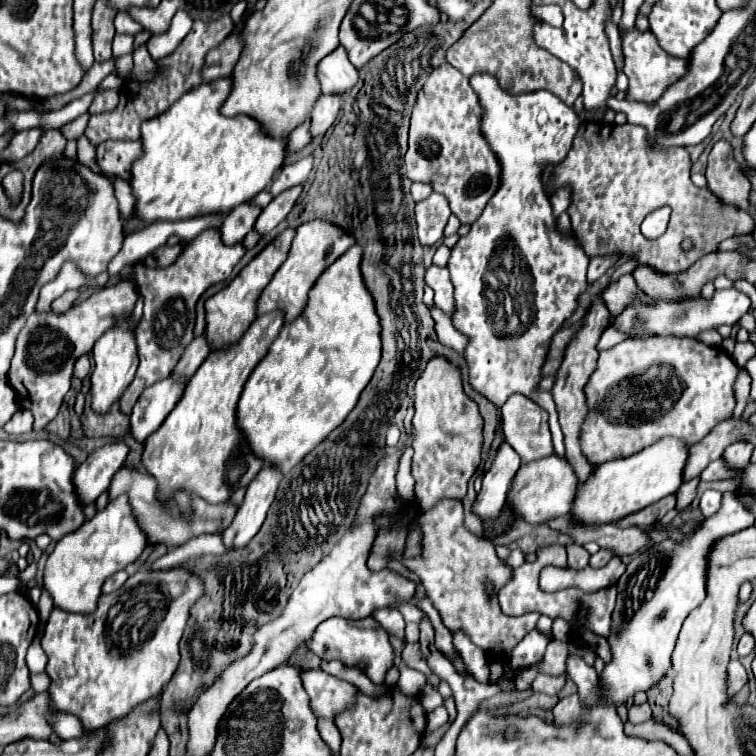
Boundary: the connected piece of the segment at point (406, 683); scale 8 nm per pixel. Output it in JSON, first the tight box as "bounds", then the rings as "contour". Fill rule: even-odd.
{"bounds":[388,634,426,696],"contour":[[[388,634],[388,636],[392,638],[392,646],[396,646],[396,662],[394,662],[394,666],[396,666],[398,672],[400,672],[398,686],[400,686],[406,694],[420,696],[426,685],[425,676],[417,670],[412,670],[402,662],[402,656],[400,656],[400,654],[402,654],[402,642],[400,642],[396,636],[392,636],[392,634]]]}

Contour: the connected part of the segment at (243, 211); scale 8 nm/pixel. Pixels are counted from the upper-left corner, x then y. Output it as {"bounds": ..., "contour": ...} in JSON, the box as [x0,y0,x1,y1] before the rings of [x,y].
{"bounds":[220,202,262,246],"contour":[[[248,202],[236,206],[234,210],[230,210],[220,226],[220,238],[224,238],[224,242],[228,246],[236,244],[236,242],[242,242],[244,236],[254,228],[254,222],[258,218],[262,208],[258,206],[252,206]]]}

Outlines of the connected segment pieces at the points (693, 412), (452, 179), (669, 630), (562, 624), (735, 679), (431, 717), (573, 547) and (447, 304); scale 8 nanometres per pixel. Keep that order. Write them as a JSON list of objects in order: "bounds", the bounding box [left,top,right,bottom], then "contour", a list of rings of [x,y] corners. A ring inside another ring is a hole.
[{"bounds":[580,336,740,466],"contour":[[[650,336],[642,340],[626,340],[612,350],[600,352],[598,368],[586,384],[590,414],[580,434],[580,446],[584,456],[590,464],[598,466],[614,458],[632,456],[664,436],[682,438],[688,446],[694,446],[718,422],[732,416],[732,410],[736,406],[732,386],[738,370],[740,368],[720,346],[710,348],[694,338]]]},{"bounds":[404,64,500,224],"contour":[[[450,64],[438,66],[420,88],[416,106],[412,106],[408,152],[404,156],[406,174],[412,182],[430,182],[434,174],[446,176],[446,184],[440,186],[450,204],[452,214],[462,224],[472,224],[486,202],[500,188],[500,162],[486,144],[480,128],[482,106],[470,82]],[[430,140],[430,142],[422,142]]]},{"bounds":[600,492,754,706],"contour":[[[724,492],[718,514],[706,518],[700,524],[700,530],[690,534],[682,544],[664,540],[642,550],[626,566],[626,572],[616,582],[618,602],[612,614],[612,634],[608,638],[614,658],[602,672],[604,688],[600,688],[600,696],[608,704],[618,706],[638,690],[650,690],[652,682],[658,682],[668,672],[682,622],[706,596],[706,558],[714,540],[750,528],[752,524],[754,516],[744,510],[736,492]],[[664,610],[668,612],[660,618]]]},{"bounds":[552,618,570,641],"contour":[[[556,618],[556,620],[553,620],[552,625],[552,633],[553,638],[561,641],[568,641],[570,632],[570,627],[568,623],[565,620],[562,620],[562,618]]]},{"bounds":[728,660,748,696],"contour":[[[732,660],[728,666],[728,692],[730,692],[730,696],[738,694],[746,682],[748,682],[748,676],[746,676],[744,666],[738,660]]]},{"bounds":[425,706,449,732],"contour":[[[440,706],[427,713],[427,723],[425,732],[432,732],[443,726],[448,721],[449,715],[445,706]]]},{"bounds":[566,544,590,570],"contour":[[[570,544],[570,546],[566,546],[566,550],[568,550],[568,566],[570,566],[570,568],[574,568],[574,570],[582,570],[582,568],[588,566],[588,558],[590,558],[590,554],[588,554],[582,546],[578,546],[578,544]]]},{"bounds":[426,266,454,314],"contour":[[[430,266],[426,270],[426,284],[434,290],[434,304],[438,308],[442,308],[446,314],[452,314],[454,310],[454,298],[452,298],[452,282],[448,276],[446,268],[438,268],[438,266]]]}]

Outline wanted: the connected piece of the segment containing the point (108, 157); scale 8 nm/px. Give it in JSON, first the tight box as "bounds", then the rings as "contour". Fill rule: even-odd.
{"bounds":[96,140,140,182],"contour":[[[108,140],[96,148],[98,164],[104,172],[110,176],[124,178],[128,182],[128,166],[136,158],[140,158],[140,140],[136,142],[120,142],[120,140]]]}

